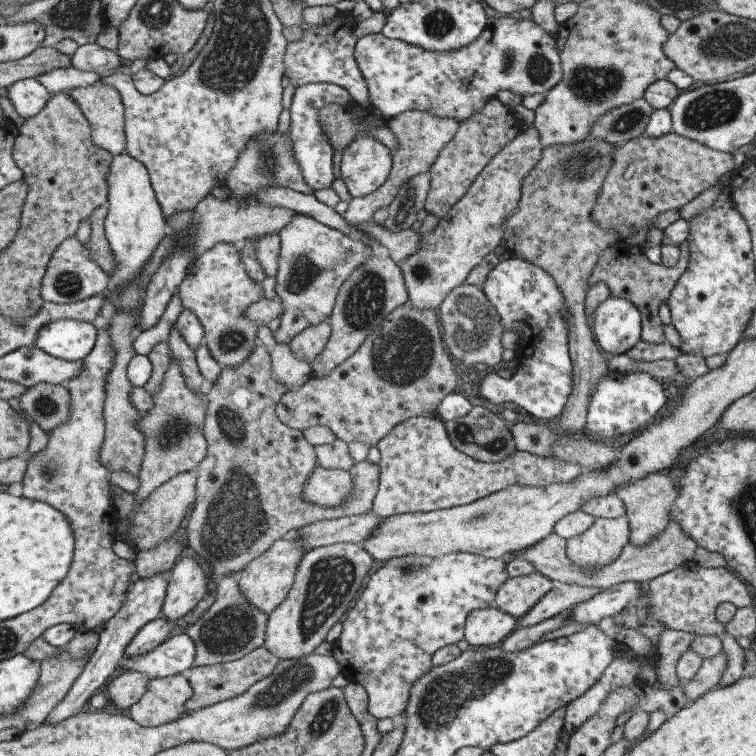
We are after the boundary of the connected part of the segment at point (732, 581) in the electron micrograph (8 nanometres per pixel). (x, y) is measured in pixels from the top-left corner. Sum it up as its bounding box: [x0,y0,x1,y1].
[647,560,753,688]

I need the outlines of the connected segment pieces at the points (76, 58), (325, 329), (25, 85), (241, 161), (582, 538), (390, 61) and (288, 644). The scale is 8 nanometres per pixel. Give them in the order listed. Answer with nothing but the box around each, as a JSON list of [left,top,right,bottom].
[[70,43,120,77],[288,321,330,364],[7,79,51,120],[225,132,309,205],[566,518,628,575],[353,15,562,126],[263,543,372,660]]

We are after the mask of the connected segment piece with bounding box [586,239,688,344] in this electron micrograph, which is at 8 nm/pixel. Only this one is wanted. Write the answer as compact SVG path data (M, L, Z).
M682 240L677 247L680 255L676 263L673 266L664 267L661 264L656 265L649 262L644 253L645 250L637 245L615 244L603 250L586 280L587 289L591 285L603 283L613 298L627 299L636 306L642 320L639 338L648 343L659 344L665 341L662 323L657 315L657 306L660 301L666 300L678 276L688 265L688 240Z

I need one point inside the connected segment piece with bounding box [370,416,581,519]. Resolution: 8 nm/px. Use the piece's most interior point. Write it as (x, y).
(419, 470)

